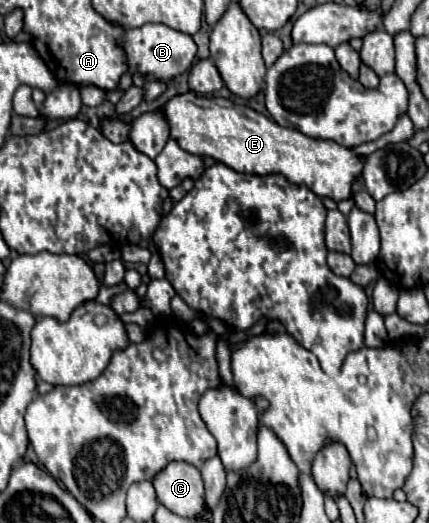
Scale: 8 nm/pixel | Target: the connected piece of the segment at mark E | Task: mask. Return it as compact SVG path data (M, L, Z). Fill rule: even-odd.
M188 92L166 102L162 112L170 122L172 138L176 138L186 152L210 156L236 172L256 176L282 174L288 182L308 186L316 196L332 198L334 202L350 200L352 182L362 180L364 158L350 148L332 140L304 136L296 128L284 128L250 106L238 106L226 98L206 98Z

